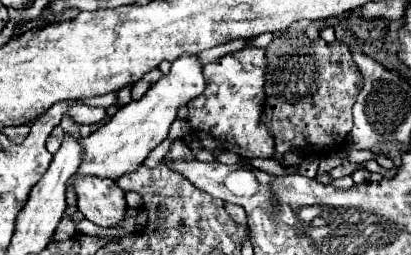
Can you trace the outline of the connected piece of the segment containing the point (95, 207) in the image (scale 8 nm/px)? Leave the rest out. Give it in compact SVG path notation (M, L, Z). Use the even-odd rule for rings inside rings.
M76 175L74 177L74 191L78 195L78 209L80 213L90 219L92 223L100 227L116 227L126 213L126 201L124 201L124 191L106 177L94 177L94 175Z

